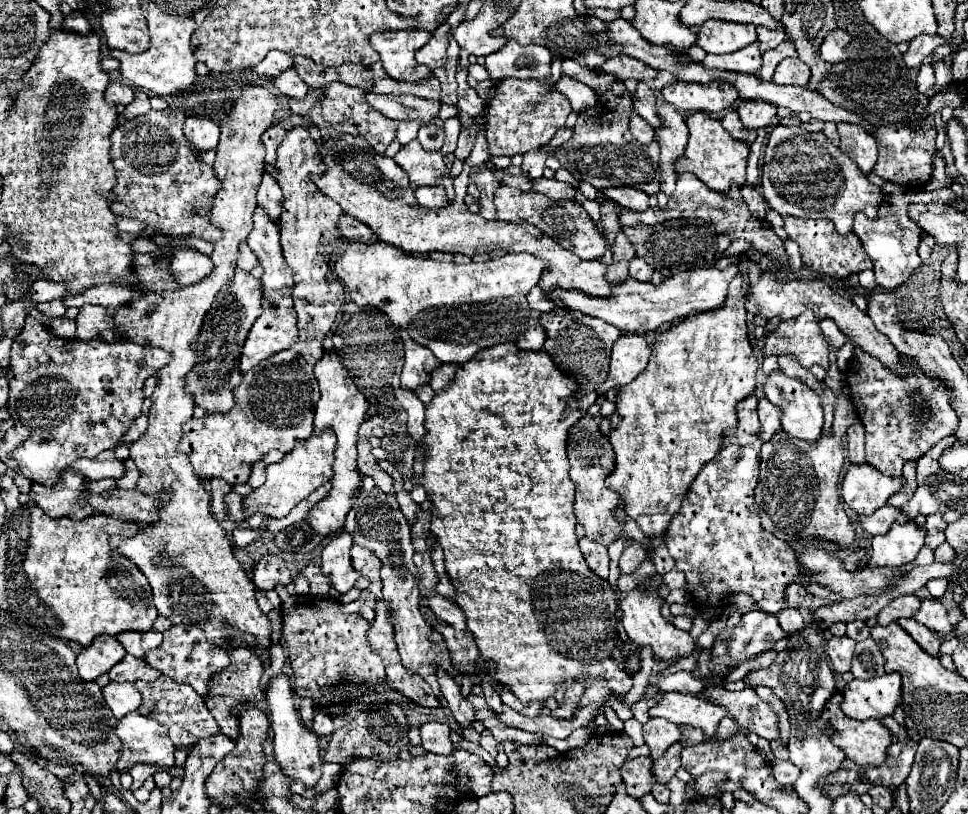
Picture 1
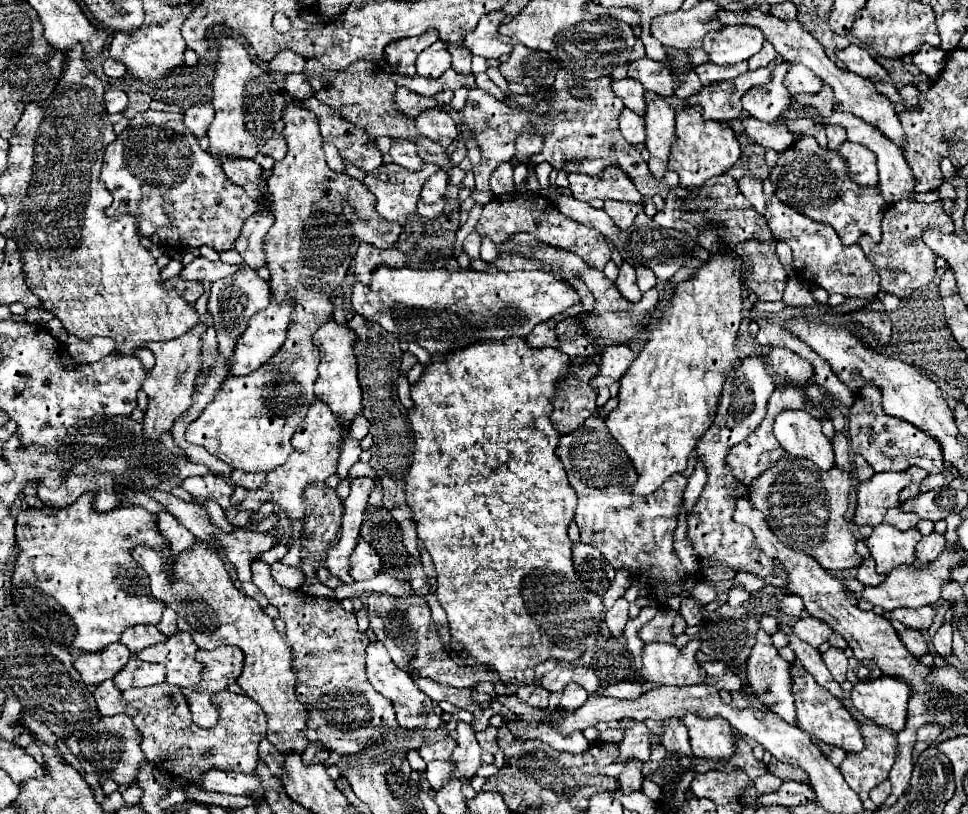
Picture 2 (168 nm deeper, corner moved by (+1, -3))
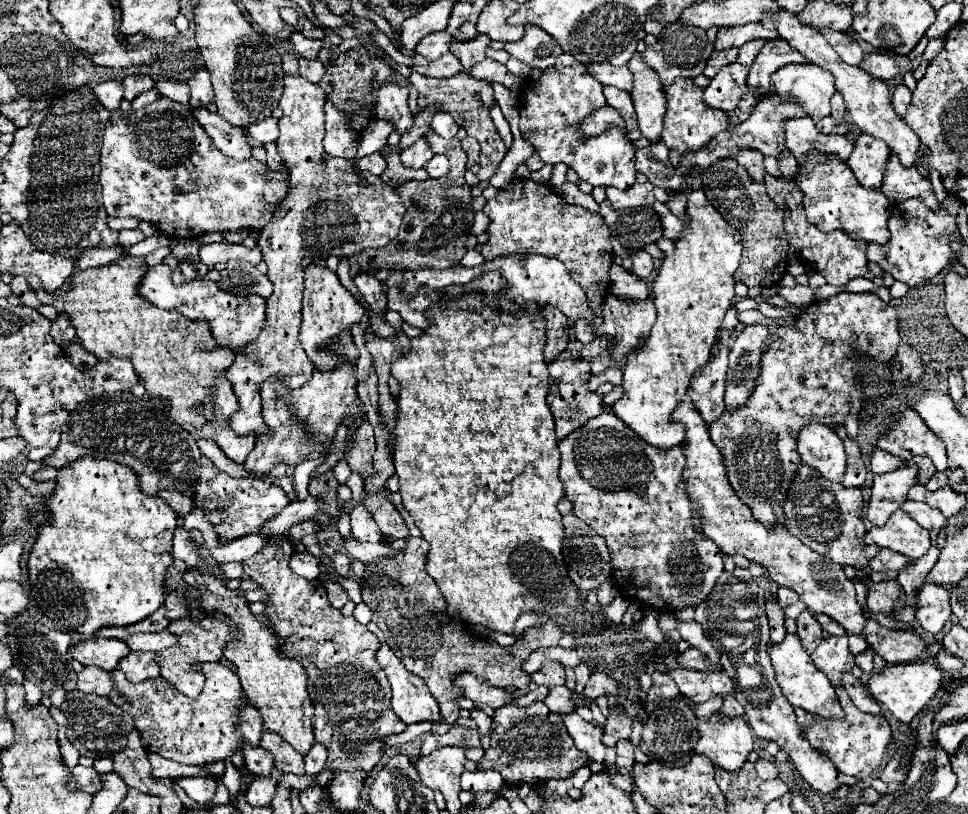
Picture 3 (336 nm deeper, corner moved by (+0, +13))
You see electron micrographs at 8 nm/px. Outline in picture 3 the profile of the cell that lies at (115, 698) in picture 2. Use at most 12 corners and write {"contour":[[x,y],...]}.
{"contour":[[85,666],[77,690],[107,696],[113,688],[109,672]]}

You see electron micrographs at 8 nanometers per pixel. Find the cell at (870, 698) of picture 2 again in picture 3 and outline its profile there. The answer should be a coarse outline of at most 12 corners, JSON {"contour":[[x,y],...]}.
{"contour":[[933,662],[887,666],[867,684],[909,724],[943,686]]}

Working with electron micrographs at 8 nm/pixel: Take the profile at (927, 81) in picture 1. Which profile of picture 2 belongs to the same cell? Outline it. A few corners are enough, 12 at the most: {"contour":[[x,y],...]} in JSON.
{"contour":[[906,84],[900,94],[904,104],[916,106],[920,90],[914,84]]}

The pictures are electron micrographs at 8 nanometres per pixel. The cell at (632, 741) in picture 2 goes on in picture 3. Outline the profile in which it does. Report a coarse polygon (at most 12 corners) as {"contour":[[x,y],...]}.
{"contour":[[609,712],[601,742],[615,748],[617,740],[631,736],[629,716]]}

